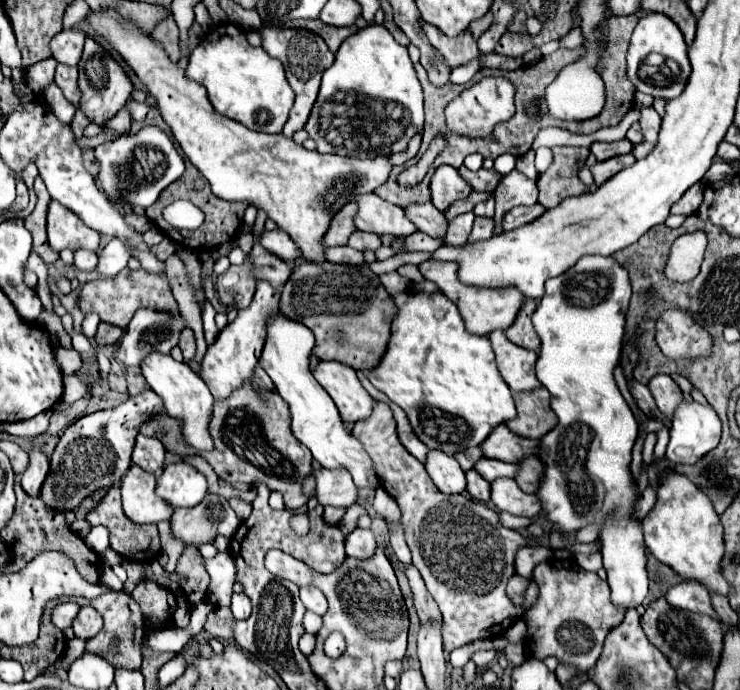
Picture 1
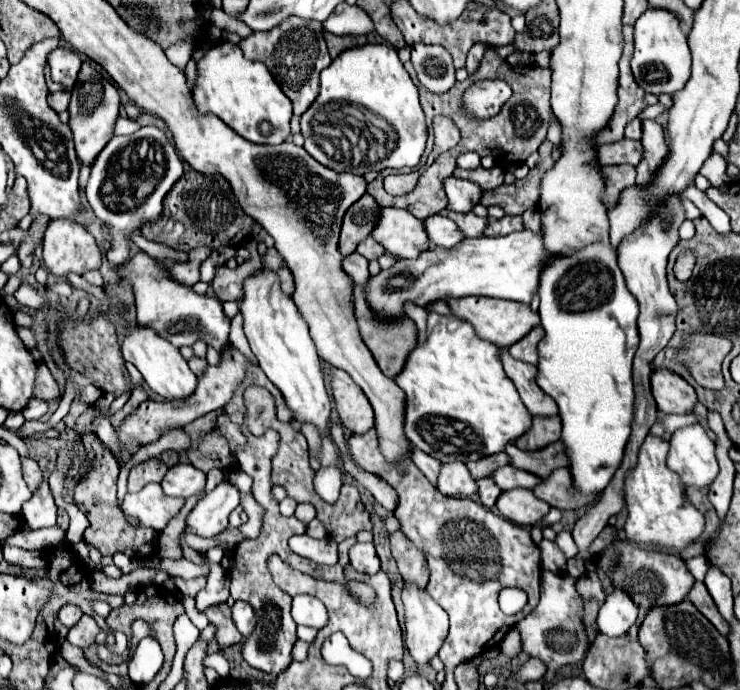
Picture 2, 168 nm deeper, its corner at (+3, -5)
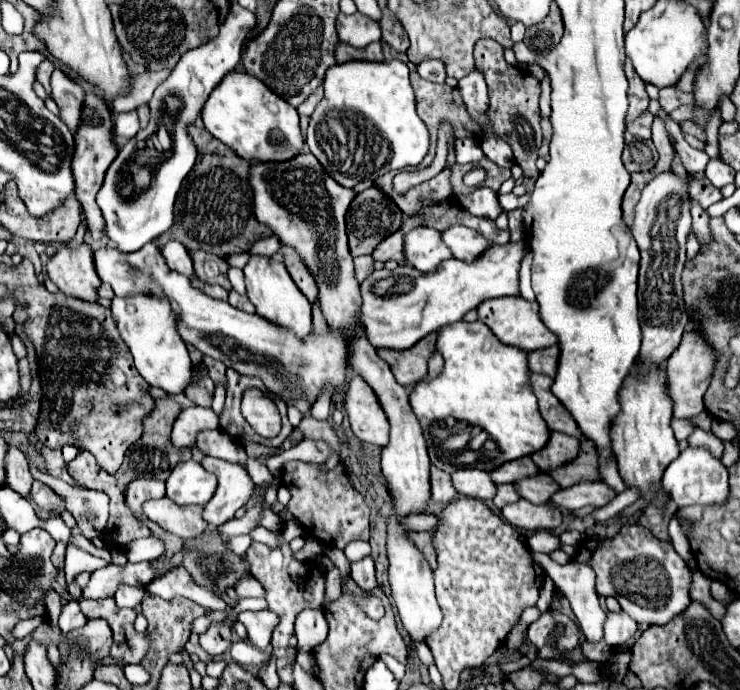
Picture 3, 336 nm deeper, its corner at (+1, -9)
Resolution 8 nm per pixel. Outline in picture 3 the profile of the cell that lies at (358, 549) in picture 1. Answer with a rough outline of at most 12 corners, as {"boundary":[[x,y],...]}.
{"boundary":[[370,556],[352,562],[354,582],[362,590],[376,588],[376,568]]}

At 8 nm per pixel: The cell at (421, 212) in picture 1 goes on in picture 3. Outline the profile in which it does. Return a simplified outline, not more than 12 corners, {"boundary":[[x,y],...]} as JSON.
{"boundary":[[450,226],[442,240],[454,258],[474,260],[488,240],[466,226]]}

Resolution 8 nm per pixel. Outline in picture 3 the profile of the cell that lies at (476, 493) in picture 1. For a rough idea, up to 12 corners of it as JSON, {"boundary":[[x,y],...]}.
{"boundary":[[498,484],[496,508],[520,500],[514,484]]}

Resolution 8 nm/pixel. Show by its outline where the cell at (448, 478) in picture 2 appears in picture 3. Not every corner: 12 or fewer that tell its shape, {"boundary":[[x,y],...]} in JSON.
{"boundary":[[458,468],[452,484],[460,496],[492,500],[496,484],[484,470]]}

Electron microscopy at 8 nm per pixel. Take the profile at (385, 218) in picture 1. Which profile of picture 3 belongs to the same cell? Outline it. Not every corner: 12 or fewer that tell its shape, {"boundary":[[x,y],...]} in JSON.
{"boundary":[[416,226],[404,234],[404,260],[432,272],[452,252],[440,232]]}

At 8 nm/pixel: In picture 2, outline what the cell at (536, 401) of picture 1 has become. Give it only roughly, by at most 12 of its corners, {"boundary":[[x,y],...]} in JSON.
{"boundary":[[534,416],[532,432],[516,440],[520,450],[540,450],[560,440],[558,416]]}

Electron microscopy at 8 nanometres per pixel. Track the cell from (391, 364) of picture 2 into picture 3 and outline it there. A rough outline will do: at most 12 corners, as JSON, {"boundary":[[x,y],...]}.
{"boundary":[[436,334],[408,350],[378,348],[402,386],[416,384],[428,372]]}

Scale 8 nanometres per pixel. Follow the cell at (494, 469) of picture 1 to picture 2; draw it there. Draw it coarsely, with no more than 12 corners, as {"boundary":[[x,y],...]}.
{"boundary":[[502,466],[492,474],[502,490],[528,488],[540,482],[530,472]]}

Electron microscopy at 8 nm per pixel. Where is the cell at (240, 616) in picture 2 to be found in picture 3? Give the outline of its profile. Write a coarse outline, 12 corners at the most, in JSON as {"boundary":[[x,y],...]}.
{"boundary":[[270,610],[240,612],[250,644],[270,646],[278,616]]}

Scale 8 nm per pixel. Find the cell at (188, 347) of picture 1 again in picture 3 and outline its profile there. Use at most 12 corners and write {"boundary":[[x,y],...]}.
{"boundary":[[204,368],[186,388],[186,396],[198,406],[210,406],[214,382]]}

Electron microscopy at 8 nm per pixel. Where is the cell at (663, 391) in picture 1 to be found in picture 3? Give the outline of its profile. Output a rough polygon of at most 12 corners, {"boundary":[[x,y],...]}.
{"boundary":[[690,328],[666,360],[674,418],[704,412],[716,354]]}

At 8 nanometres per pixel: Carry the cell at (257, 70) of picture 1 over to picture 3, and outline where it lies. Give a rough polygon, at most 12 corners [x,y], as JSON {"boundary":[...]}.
{"boundary":[[242,68],[212,90],[202,122],[254,162],[304,146],[296,108]]}

